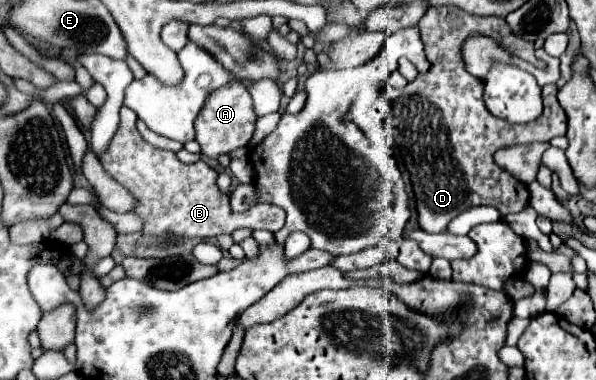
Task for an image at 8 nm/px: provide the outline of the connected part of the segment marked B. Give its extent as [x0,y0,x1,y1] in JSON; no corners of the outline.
[101,107,285,239]

